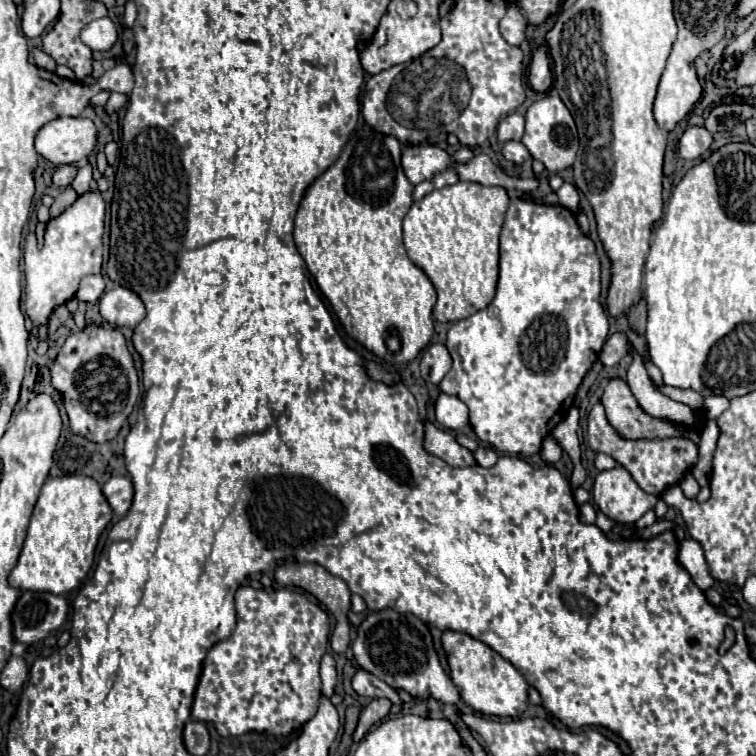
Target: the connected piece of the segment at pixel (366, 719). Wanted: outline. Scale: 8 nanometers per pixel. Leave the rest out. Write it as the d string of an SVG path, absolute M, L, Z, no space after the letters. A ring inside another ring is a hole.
M386 698L372 700L360 714L360 720L358 720L358 726L356 726L356 732L354 732L354 742L360 742L376 722L386 718L390 708L392 708L392 702L386 700Z

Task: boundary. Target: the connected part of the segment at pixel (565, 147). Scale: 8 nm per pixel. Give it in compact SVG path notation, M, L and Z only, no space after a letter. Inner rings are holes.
M548 94L546 98L534 102L528 108L528 112L526 112L526 132L522 136L522 144L550 172L560 172L560 170L570 168L574 164L578 148L580 148L578 130L576 130L576 122L574 122L570 110L564 106L564 102L560 100L558 94Z

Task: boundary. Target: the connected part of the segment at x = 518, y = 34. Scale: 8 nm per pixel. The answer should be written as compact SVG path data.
M512 4L512 6L508 8L508 12L506 12L506 16L504 16L504 18L502 18L502 22L500 22L502 38L504 38L508 44L518 46L518 44L524 40L526 26L528 26L528 22L526 22L524 14L520 12L520 8L518 8L518 6L514 6L514 4Z

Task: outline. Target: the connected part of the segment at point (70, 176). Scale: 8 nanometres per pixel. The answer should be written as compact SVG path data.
M74 164L58 166L58 170L54 172L52 182L54 182L54 186L58 186L58 188L66 188L66 186L72 184L72 180L74 180L76 174L78 174L78 166L74 166Z

